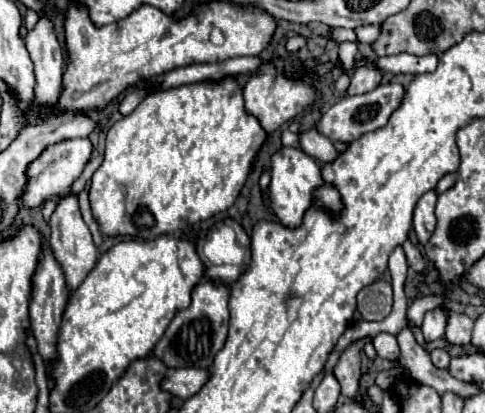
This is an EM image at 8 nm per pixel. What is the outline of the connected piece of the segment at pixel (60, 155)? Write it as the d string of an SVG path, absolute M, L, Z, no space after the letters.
M68 139L44 149L44 153L40 153L40 157L36 157L32 165L28 165L28 185L24 187L24 193L20 195L20 207L34 209L34 207L40 207L46 199L66 195L70 185L84 171L90 159L90 153L92 153L90 139Z

